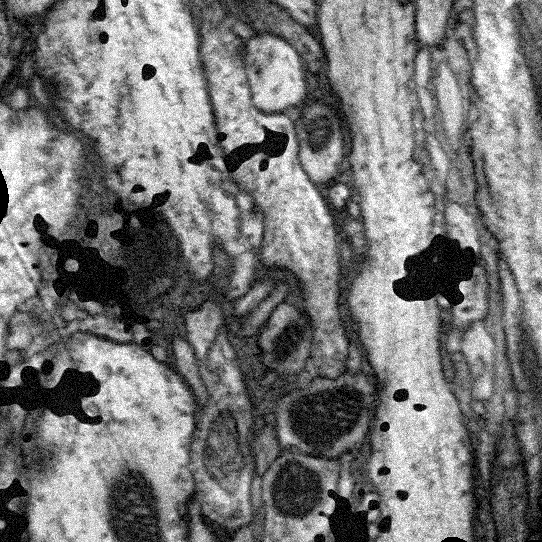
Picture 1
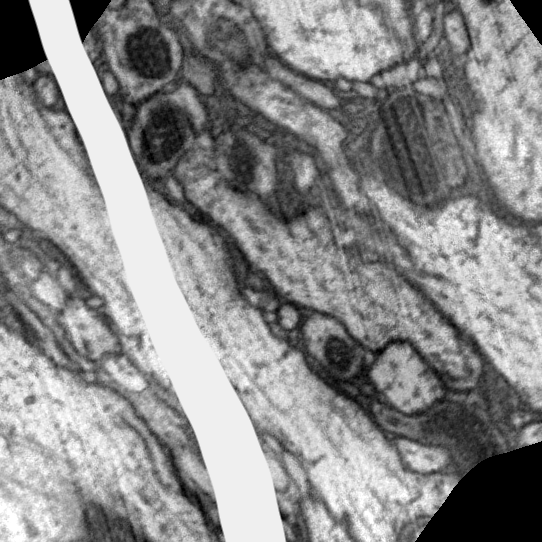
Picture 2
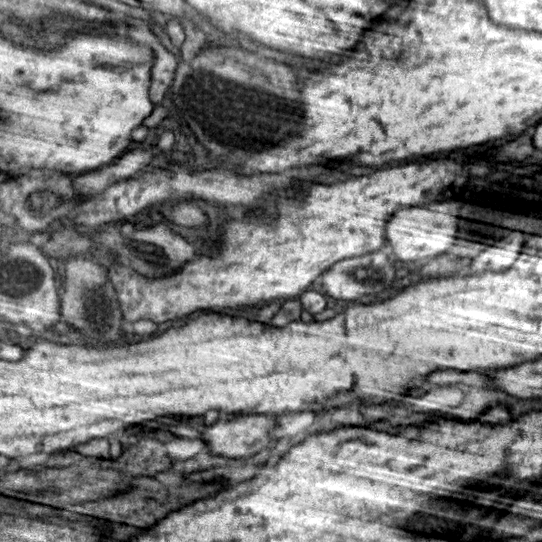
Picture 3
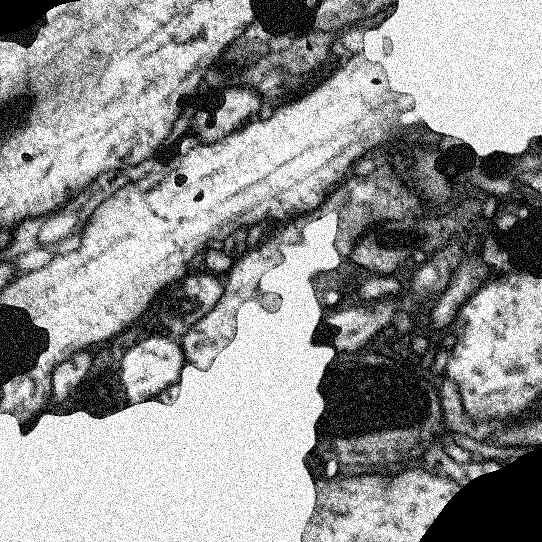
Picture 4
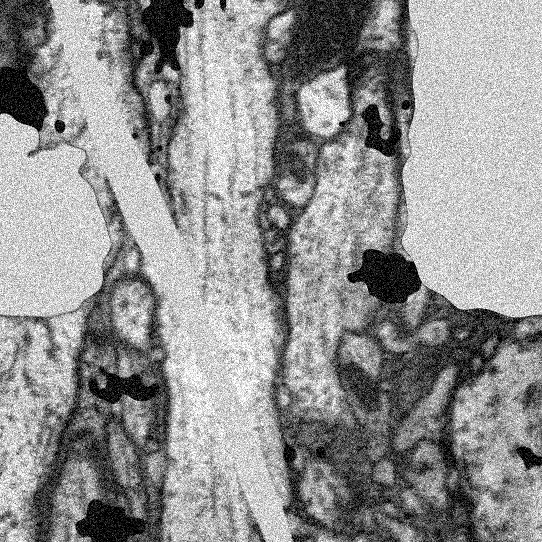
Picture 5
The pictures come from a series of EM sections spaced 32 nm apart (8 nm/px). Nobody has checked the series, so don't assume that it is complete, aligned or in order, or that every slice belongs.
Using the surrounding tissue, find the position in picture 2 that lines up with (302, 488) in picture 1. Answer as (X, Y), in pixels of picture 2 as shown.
(143, 58)

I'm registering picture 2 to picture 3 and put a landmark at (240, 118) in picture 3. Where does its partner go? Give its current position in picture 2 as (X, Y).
(406, 161)

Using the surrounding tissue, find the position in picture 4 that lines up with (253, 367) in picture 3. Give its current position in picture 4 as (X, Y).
(246, 177)

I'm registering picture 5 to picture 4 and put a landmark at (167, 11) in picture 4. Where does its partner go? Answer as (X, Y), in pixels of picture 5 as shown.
(13, 334)

